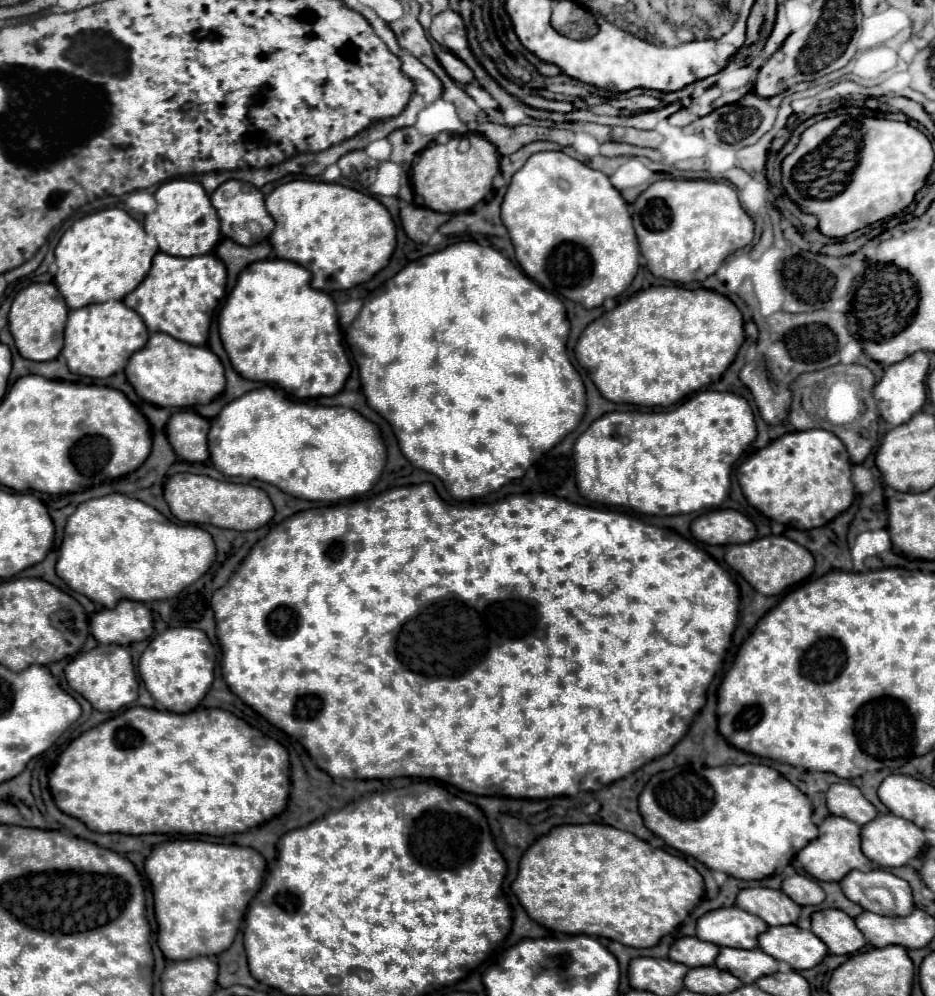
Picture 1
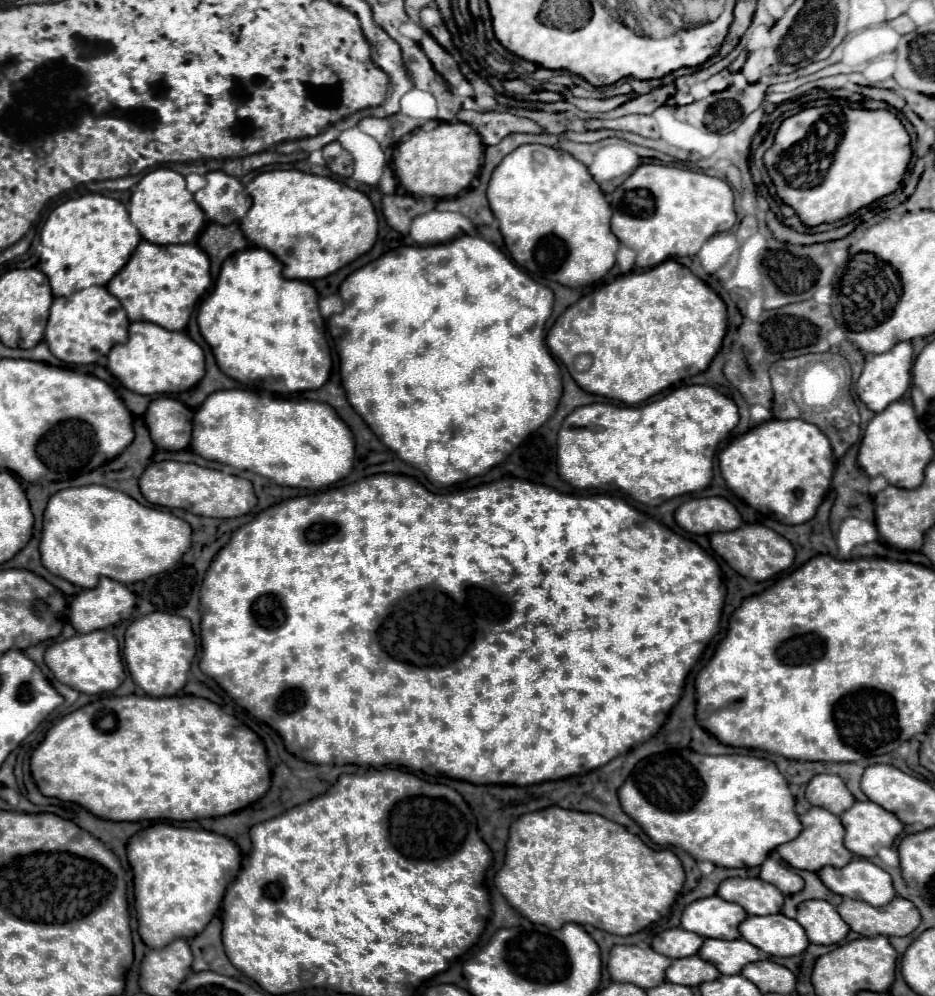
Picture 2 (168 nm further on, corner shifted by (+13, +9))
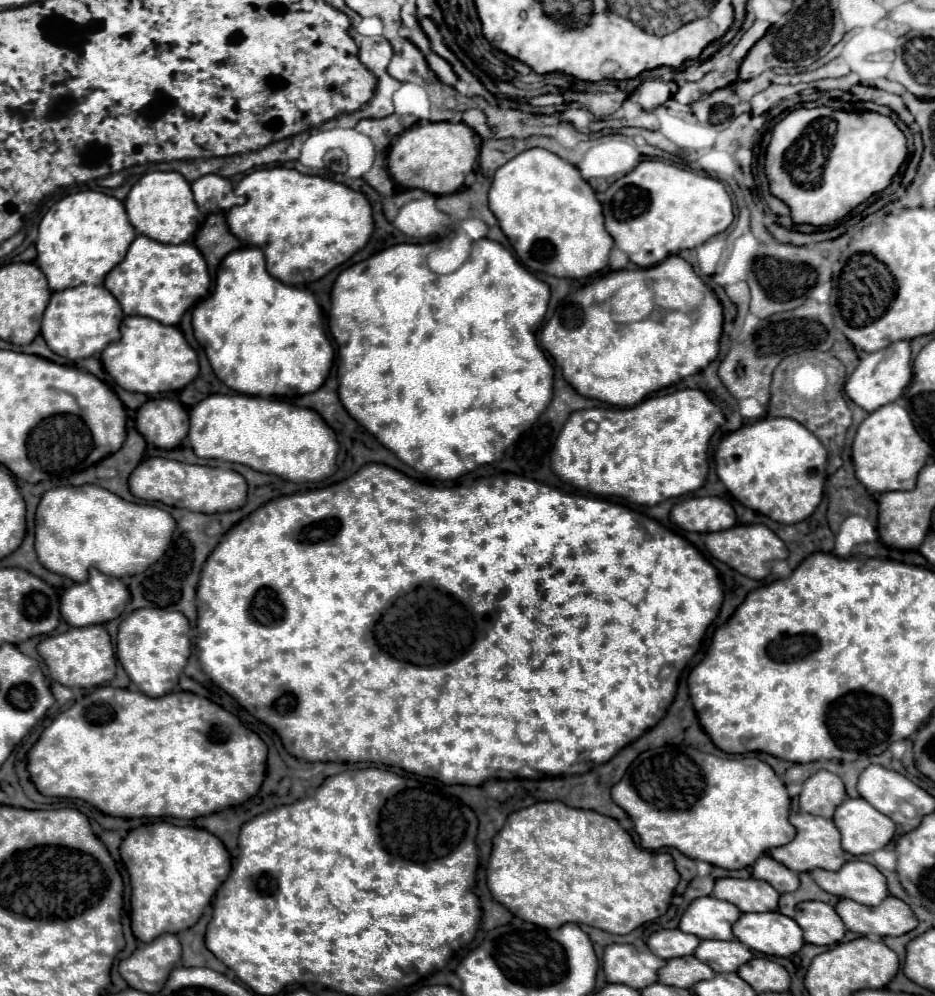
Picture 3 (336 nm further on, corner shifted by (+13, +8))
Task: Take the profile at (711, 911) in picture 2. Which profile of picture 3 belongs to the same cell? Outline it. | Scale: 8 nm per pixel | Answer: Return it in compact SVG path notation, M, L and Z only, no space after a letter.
M698 897L680 919L680 929L698 939L734 939L732 925L740 919L738 907L714 897Z

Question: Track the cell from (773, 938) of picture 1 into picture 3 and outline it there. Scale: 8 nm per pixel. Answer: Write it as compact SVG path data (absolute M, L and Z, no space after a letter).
M778 911L742 913L732 929L738 941L764 955L788 957L804 945L800 925Z

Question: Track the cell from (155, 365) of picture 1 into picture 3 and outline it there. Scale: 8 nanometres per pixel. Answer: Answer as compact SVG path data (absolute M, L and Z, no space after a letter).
M124 317L122 337L102 351L102 365L122 389L144 395L180 391L196 379L200 369L196 351L178 327L168 327L146 317Z

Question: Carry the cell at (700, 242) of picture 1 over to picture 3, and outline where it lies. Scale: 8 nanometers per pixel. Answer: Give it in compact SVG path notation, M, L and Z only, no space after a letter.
M642 161L634 171L620 177L606 189L602 207L606 217L606 231L612 235L616 247L626 251L630 261L638 267L652 267L682 249L694 249L710 237L726 231L734 221L732 199L718 179L668 165L664 161Z

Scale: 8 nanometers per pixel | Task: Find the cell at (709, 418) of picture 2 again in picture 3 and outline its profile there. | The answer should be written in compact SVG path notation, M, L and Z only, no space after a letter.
M682 389L672 395L650 397L630 409L582 409L568 417L556 439L552 471L592 495L616 495L636 505L656 505L660 501L692 493L704 485L708 475L710 439L724 423L724 411L700 389Z

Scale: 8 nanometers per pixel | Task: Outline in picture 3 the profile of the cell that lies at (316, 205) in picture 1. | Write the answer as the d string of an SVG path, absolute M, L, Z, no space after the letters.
M270 167L270 169L258 169L246 175L234 189L238 195L246 195L246 203L232 207L226 215L230 231L246 245L260 247L266 255L266 269L276 279L282 279L282 283L290 283L296 287L306 287L308 283L314 283L322 279L328 271L334 267L346 263L354 253L366 247L372 231L374 231L374 219L372 219L372 207L368 199L352 191L350 187L322 179L318 175L304 175L296 169L286 167Z

